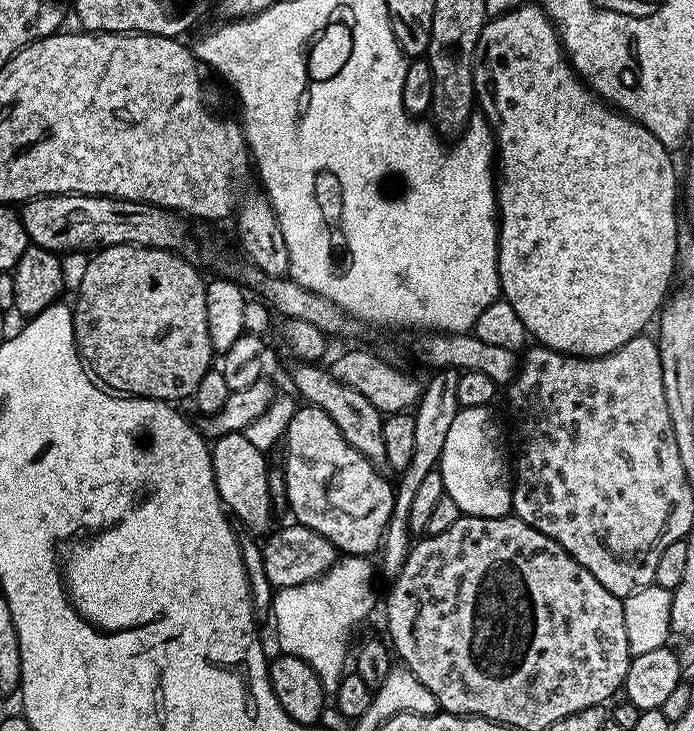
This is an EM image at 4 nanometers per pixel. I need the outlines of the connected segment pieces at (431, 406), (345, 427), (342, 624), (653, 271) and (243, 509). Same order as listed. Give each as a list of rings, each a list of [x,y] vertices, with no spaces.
[[[445,368],[432,374],[428,384],[426,380],[423,385],[419,403],[414,408],[414,450],[410,454],[410,462],[406,466],[406,470],[399,477],[400,485],[398,483],[395,485],[396,501],[392,507],[392,517],[386,526],[384,540],[378,549],[380,564],[384,567],[384,572],[388,578],[395,578],[406,562],[410,547],[410,533],[408,531],[410,502],[414,502],[414,494],[418,491],[422,478],[426,478],[426,474],[437,471],[442,446],[446,442],[446,433],[460,412],[461,406],[458,402],[459,377],[460,372],[454,368]]]
[[[300,362],[295,367],[296,369],[292,372],[292,384],[300,391],[299,399],[305,405],[326,410],[326,414],[334,418],[338,430],[342,430],[342,438],[346,438],[346,442],[350,442],[350,446],[354,446],[354,450],[362,453],[371,464],[387,465],[386,438],[382,434],[384,416],[373,403],[369,402],[365,395],[358,394],[357,390],[336,381],[329,369],[319,363]]]
[[[345,555],[317,580],[302,586],[281,588],[272,597],[270,616],[276,619],[276,640],[285,656],[302,658],[324,683],[325,693],[336,691],[336,683],[345,675],[344,663],[350,660],[348,635],[359,620],[364,620],[376,604],[376,584],[372,581],[371,559]]]
[[[521,3],[519,8],[510,10],[501,16],[494,16],[484,25],[482,34],[478,38],[478,46],[476,47],[476,57],[472,63],[472,81],[474,82],[474,90],[476,91],[476,104],[485,120],[491,125],[494,133],[494,139],[498,145],[498,219],[500,222],[500,246],[498,250],[498,274],[500,275],[500,290],[503,299],[510,302],[510,306],[514,306],[514,310],[518,313],[518,318],[522,318],[522,326],[526,326],[529,337],[537,345],[553,348],[559,352],[565,352],[571,356],[605,356],[614,350],[618,350],[622,346],[626,346],[626,342],[630,342],[630,338],[641,335],[645,331],[644,328],[648,323],[657,319],[658,313],[663,309],[666,303],[666,297],[669,295],[668,287],[672,284],[672,271],[675,273],[678,268],[676,258],[676,242],[678,239],[678,227],[676,228],[676,200],[678,204],[678,168],[672,165],[669,149],[662,146],[662,142],[658,142],[658,138],[654,138],[654,134],[650,134],[650,130],[646,130],[638,121],[632,120],[625,113],[609,106],[605,101],[601,100],[583,80],[579,74],[572,69],[564,47],[560,45],[560,35],[557,34],[556,28],[552,25],[552,21],[548,19],[548,15],[543,8],[535,3]]]
[[[243,432],[226,434],[211,441],[214,482],[220,495],[220,502],[233,517],[237,516],[252,532],[269,531],[274,507],[268,485],[270,462],[265,452],[255,447]]]

